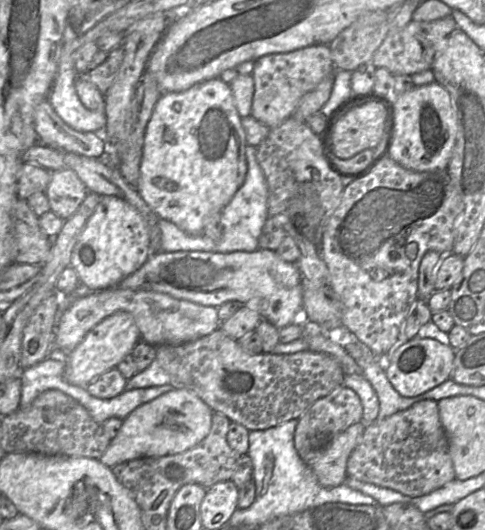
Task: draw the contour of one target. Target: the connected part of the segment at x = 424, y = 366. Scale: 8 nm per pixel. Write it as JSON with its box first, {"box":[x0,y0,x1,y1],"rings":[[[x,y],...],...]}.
{"box":[385,336,455,397],"rings":[[[417,336],[399,348],[392,348],[385,373],[392,386],[404,397],[415,397],[451,379],[455,349],[427,336]]]}

